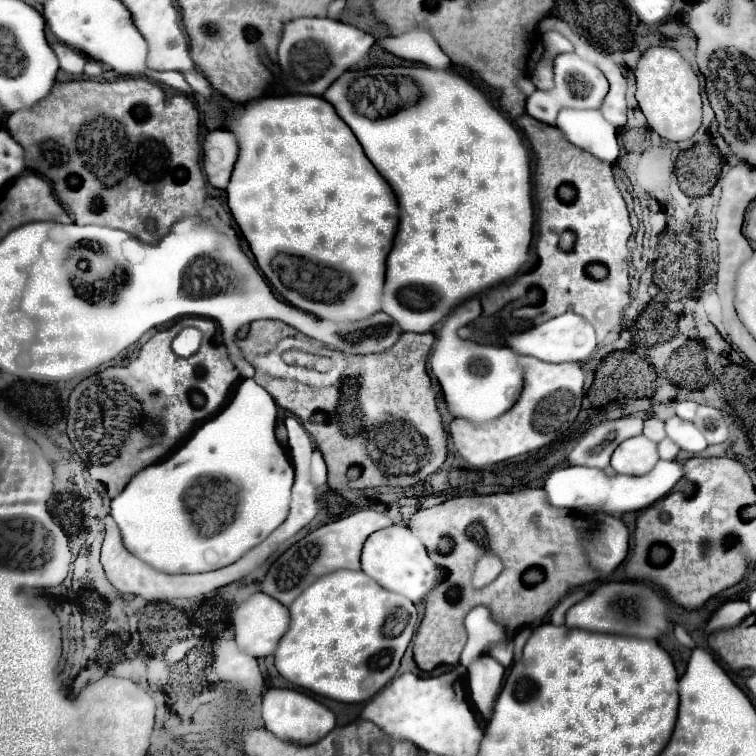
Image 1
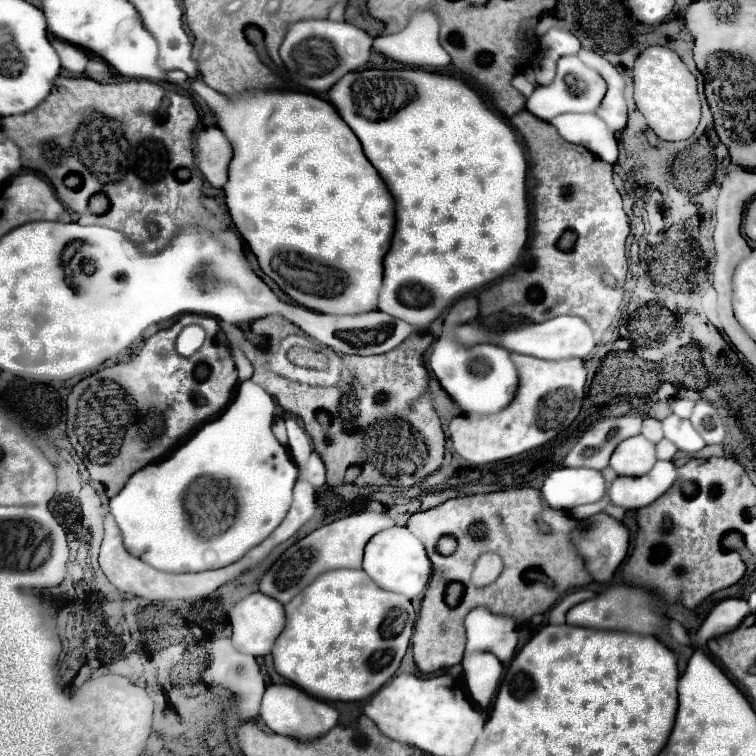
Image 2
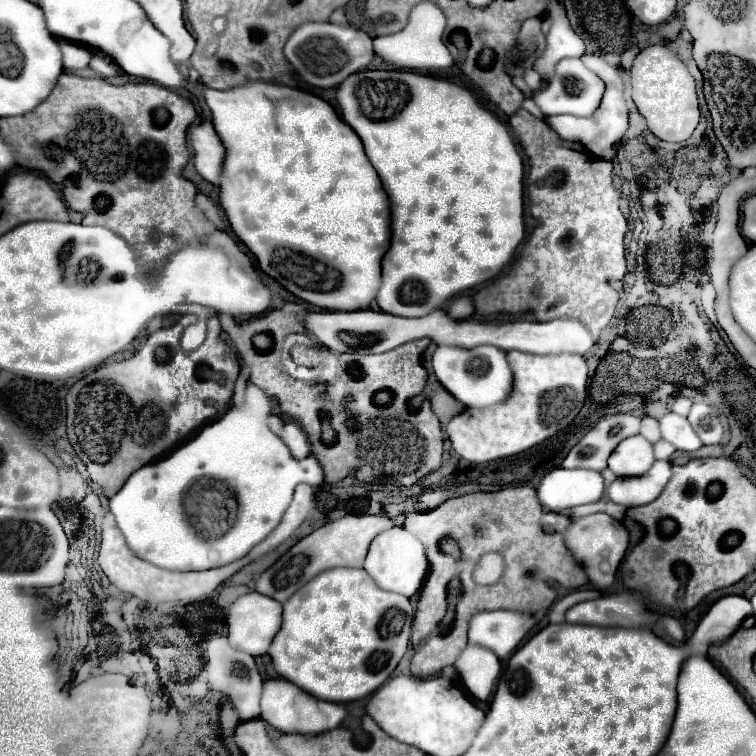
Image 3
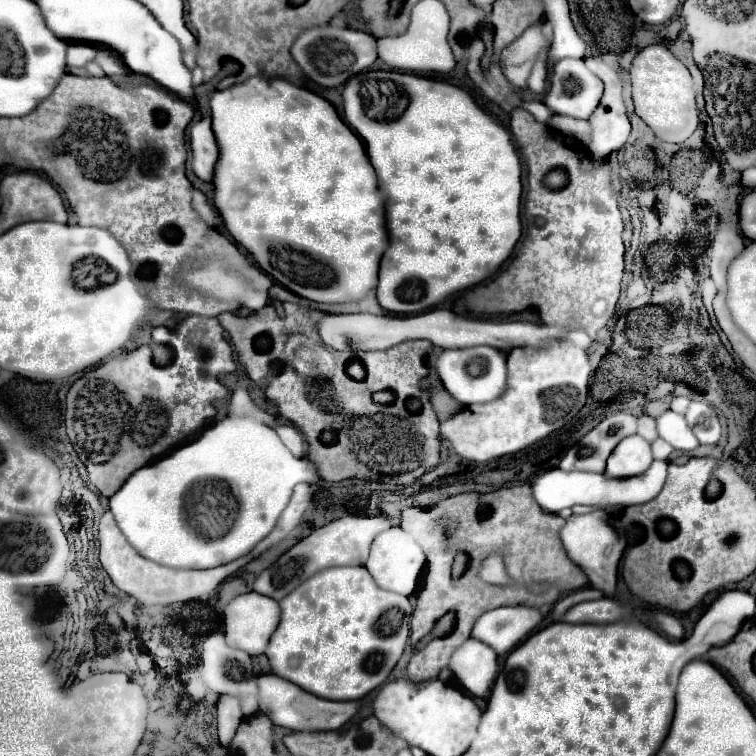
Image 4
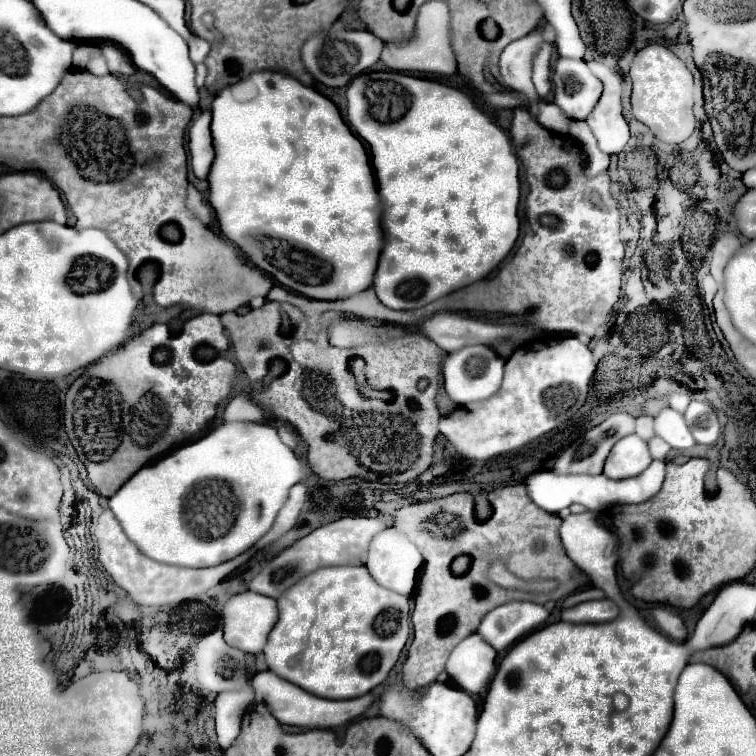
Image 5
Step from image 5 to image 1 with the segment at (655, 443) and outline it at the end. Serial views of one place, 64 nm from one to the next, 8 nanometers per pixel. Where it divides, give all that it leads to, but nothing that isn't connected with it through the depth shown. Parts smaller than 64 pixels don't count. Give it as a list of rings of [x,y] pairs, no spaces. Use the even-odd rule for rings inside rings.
[[[664,438],[660,444],[658,444],[658,456],[662,460],[674,460],[676,454],[680,452],[680,448],[676,448],[676,444],[672,444],[672,440]]]

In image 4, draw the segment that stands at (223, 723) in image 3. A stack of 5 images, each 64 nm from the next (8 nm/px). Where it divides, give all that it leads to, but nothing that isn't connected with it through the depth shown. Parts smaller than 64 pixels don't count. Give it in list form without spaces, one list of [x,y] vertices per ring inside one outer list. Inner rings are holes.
[[[220,696],[216,702],[216,722],[218,722],[218,736],[220,744],[228,746],[234,738],[240,722],[242,722],[242,710],[240,710],[240,698],[238,696]]]

